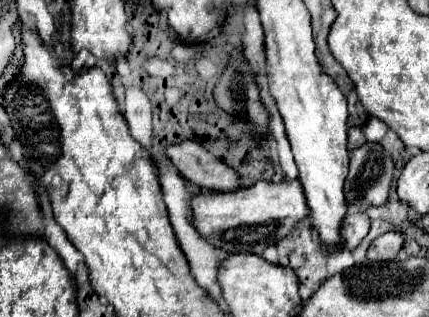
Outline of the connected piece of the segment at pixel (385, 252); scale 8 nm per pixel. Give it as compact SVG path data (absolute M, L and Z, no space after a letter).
M389 231L377 237L367 251L367 259L369 261L393 261L397 249L401 247L401 241L403 241L401 235L395 231Z

